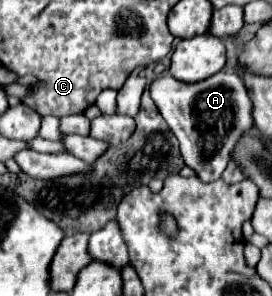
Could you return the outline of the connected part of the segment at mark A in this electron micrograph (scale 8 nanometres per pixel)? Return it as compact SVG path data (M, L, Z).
M224 68L194 84L180 82L166 72L150 84L150 96L178 138L184 162L196 170L196 176L202 182L214 182L220 178L236 148L234 144L238 144L238 140L254 126L250 96L234 68Z

